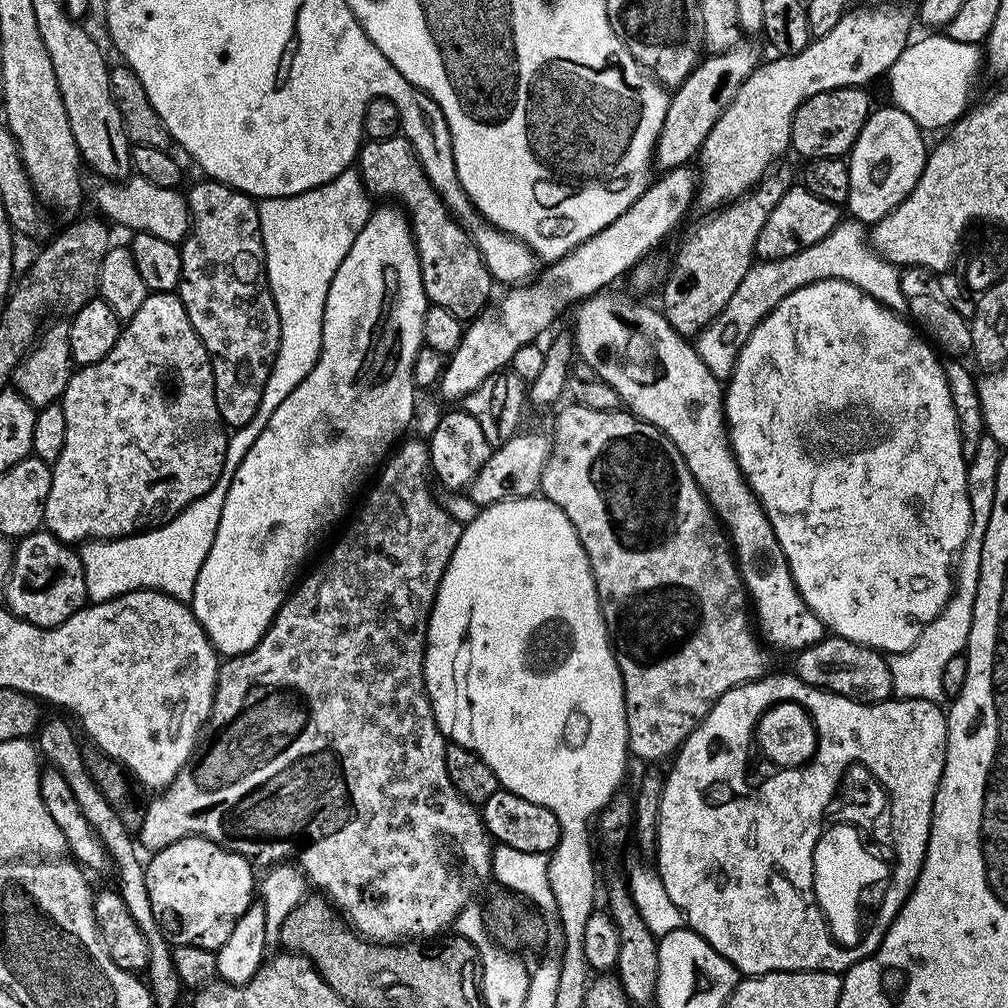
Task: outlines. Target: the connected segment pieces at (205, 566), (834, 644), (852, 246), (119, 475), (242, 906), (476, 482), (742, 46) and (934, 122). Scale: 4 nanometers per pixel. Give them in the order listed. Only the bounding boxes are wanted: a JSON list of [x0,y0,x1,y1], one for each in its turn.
[[190,207,430,657],[794,634,893,704],[695,218,908,378],[43,292,229,546],[144,836,258,948],[468,432,552,507],[654,42,761,169],[886,32,983,132]]

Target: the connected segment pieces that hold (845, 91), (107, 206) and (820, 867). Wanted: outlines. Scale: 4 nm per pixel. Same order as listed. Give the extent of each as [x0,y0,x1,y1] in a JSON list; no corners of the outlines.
[[791,86,874,161],[96,174,190,245],[812,822,890,948]]

